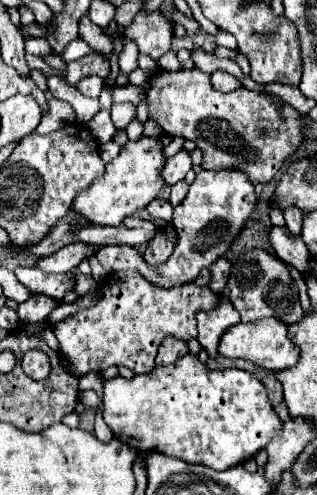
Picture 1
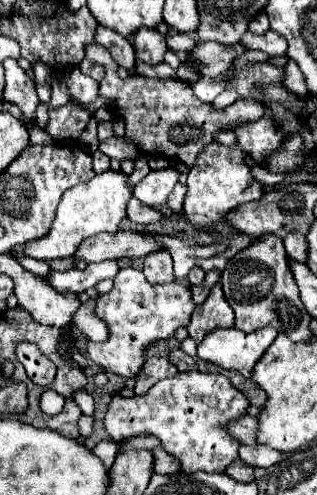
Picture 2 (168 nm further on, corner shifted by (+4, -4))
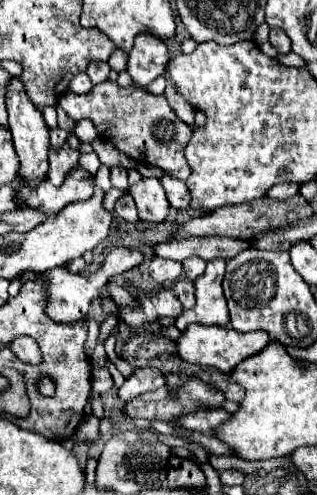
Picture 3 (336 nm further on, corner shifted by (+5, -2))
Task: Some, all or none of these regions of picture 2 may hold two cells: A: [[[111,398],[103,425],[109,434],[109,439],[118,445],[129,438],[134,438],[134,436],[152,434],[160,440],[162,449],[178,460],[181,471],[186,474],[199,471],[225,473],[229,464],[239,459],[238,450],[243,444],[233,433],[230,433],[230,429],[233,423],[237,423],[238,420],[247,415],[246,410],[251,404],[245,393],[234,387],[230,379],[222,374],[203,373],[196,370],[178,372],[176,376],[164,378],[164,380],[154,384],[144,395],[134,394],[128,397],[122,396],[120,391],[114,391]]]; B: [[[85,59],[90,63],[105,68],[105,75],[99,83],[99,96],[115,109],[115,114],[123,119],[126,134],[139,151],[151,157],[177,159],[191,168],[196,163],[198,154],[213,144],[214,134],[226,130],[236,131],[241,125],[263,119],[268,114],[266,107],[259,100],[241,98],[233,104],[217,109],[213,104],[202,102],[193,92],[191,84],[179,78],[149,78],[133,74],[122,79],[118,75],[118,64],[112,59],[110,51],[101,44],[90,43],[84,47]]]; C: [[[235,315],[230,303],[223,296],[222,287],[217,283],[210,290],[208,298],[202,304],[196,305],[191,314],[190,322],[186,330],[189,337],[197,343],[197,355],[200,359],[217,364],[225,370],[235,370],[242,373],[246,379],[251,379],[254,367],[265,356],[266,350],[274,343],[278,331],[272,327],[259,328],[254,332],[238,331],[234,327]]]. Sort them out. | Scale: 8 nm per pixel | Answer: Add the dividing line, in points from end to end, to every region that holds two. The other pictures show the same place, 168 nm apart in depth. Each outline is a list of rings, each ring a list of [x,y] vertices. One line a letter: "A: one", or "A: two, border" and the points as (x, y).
A: one
B: one
C: two, border (233, 327), (215, 327), (197, 344)

